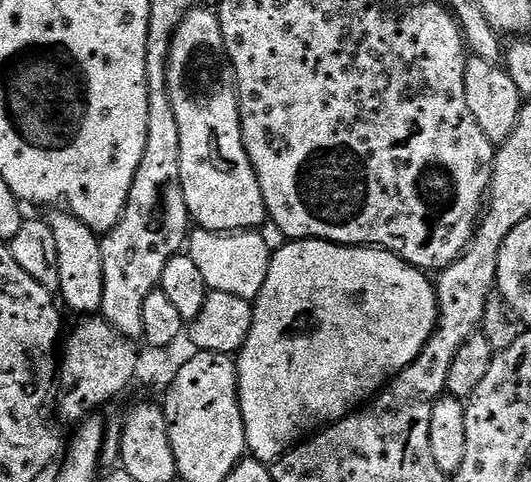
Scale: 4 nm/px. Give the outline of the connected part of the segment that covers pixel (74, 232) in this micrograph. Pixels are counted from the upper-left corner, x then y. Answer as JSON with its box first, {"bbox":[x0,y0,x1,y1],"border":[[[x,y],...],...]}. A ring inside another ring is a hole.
{"bbox":[45,211,105,315],"border":[[[51,211],[46,214],[45,220],[49,228],[53,231],[53,240],[57,247],[57,279],[59,287],[58,296],[63,296],[62,304],[72,309],[78,315],[95,315],[103,308],[103,296],[105,295],[105,267],[101,259],[101,237],[100,234],[93,232],[85,223],[81,223],[70,211],[62,211],[63,213],[55,213],[59,211]]]}

